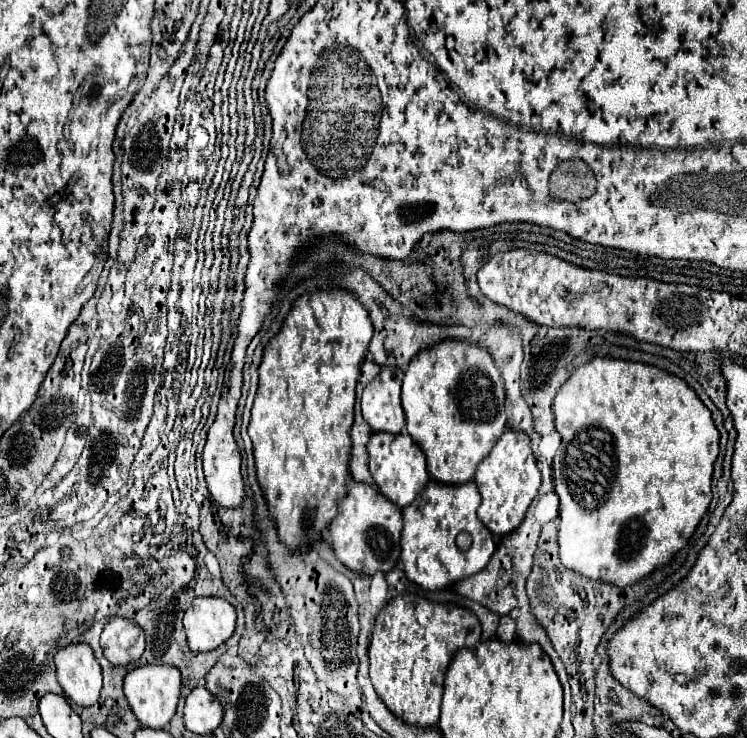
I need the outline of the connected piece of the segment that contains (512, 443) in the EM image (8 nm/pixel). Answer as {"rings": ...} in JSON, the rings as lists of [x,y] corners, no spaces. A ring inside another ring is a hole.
{"rings":[[[508,428],[500,442],[492,448],[492,452],[480,462],[476,476],[474,476],[478,490],[482,494],[482,504],[478,508],[480,522],[498,536],[504,536],[518,528],[524,518],[526,508],[530,506],[532,498],[540,488],[540,470],[536,468],[536,456],[530,446],[530,438],[520,432]]]}

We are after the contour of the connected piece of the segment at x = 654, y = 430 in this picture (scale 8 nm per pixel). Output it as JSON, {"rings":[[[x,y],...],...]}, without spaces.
{"rings":[[[592,358],[588,364],[578,366],[572,372],[572,378],[564,382],[564,386],[558,390],[554,404],[554,418],[556,418],[556,430],[562,436],[562,448],[558,448],[552,464],[552,478],[554,478],[554,488],[560,498],[560,534],[558,534],[558,544],[560,544],[560,560],[564,566],[592,578],[592,580],[602,580],[614,586],[630,586],[656,568],[668,564],[672,556],[686,546],[688,538],[694,534],[698,522],[706,514],[706,508],[712,500],[710,496],[710,480],[712,480],[712,468],[714,460],[720,452],[720,434],[712,422],[710,410],[700,402],[696,392],[678,376],[650,366],[642,362],[630,362],[630,360],[610,360],[610,358]]]}

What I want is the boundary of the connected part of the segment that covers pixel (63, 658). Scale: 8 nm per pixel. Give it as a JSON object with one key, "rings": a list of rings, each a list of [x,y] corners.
{"rings":[[[78,642],[54,656],[56,680],[78,706],[94,706],[102,690],[102,670],[88,644]]]}

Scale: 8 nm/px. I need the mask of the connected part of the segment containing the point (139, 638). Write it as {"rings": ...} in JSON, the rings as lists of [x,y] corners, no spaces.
{"rings":[[[116,618],[106,622],[100,644],[114,666],[128,666],[144,654],[144,632],[132,620]]]}

